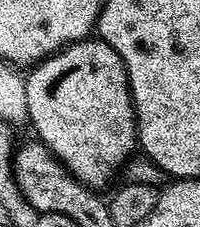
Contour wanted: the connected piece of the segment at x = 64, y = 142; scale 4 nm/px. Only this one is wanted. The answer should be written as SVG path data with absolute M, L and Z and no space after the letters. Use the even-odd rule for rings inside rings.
M88 37L78 43L42 59L25 75L28 97L27 119L35 126L34 134L40 143L59 158L67 171L79 183L92 189L103 189L115 174L124 170L125 164L137 151L139 127L135 124L135 106L131 100L131 86L127 70L108 43L98 37Z

